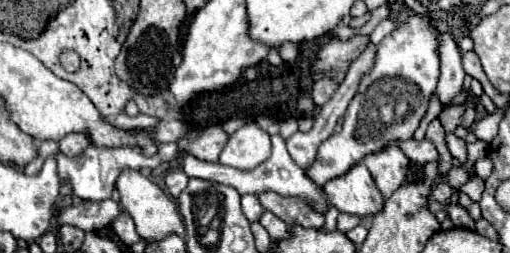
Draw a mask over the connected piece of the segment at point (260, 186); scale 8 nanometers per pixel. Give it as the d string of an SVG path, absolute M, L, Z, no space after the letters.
M273 134L271 136L271 156L269 160L265 160L263 164L259 164L257 168L249 170L249 172L241 172L241 170L235 170L235 168L229 168L229 166L221 166L221 164L211 164L211 162L203 162L203 160L197 160L195 156L187 154L183 160L181 160L181 168L185 170L187 176L195 176L195 178L203 178L203 180L213 180L213 182L219 182L219 184L227 184L227 186L233 186L239 194L263 194L263 192L277 192L281 196L295 196L295 198L301 198L309 208L317 210L319 214L325 214L329 204L327 204L327 196L323 192L321 186L317 186L307 174L303 168L299 168L287 148L285 148L285 140L279 136L279 134Z

